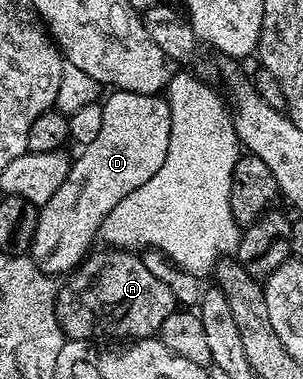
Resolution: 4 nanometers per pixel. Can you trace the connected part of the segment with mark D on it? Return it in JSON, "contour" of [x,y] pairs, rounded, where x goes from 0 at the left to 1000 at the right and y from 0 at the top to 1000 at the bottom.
{"contour":[[[383,235],[356,248],[333,269],[333,351],[307,367],[307,380],[257,398],[261,420],[251,414],[238,425],[228,464],[215,464],[215,485],[175,507],[175,517],[129,557],[122,612],[109,623],[96,678],[119,702],[172,728],[244,715],[290,678],[294,662],[317,646],[310,639],[327,628],[327,604],[347,570],[360,570],[360,559],[373,559],[373,549],[386,549],[386,538],[399,538],[399,528],[413,528],[439,496],[465,496],[479,475],[518,464],[518,443],[531,443],[551,420],[564,306],[548,256]]]}

